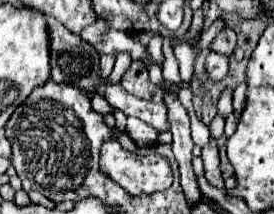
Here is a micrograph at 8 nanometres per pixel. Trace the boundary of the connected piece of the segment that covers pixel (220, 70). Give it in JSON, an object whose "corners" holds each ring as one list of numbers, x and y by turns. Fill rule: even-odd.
{"corners":[[217,52,209,54,209,58,207,58,207,72,209,72,211,80,225,78,227,72,229,72,229,56,217,54]]}

